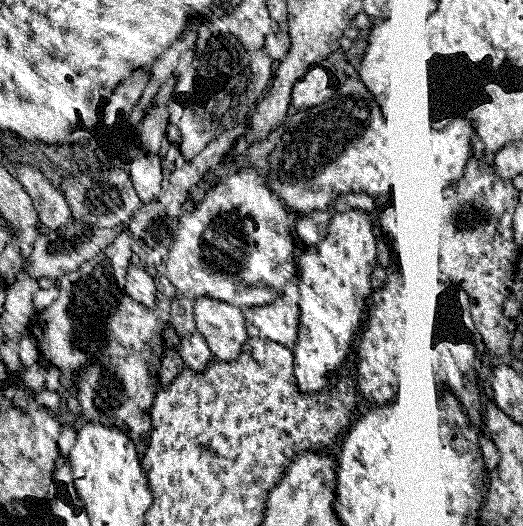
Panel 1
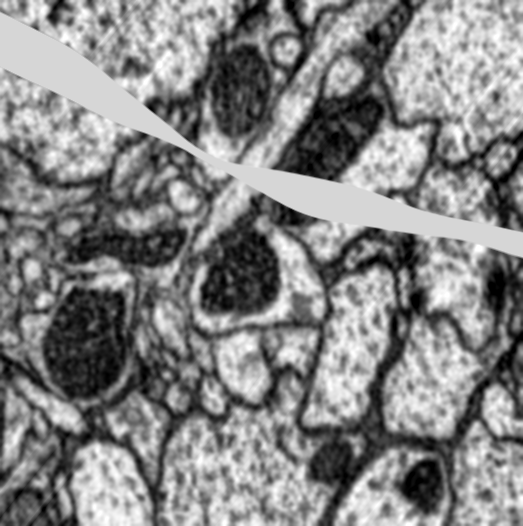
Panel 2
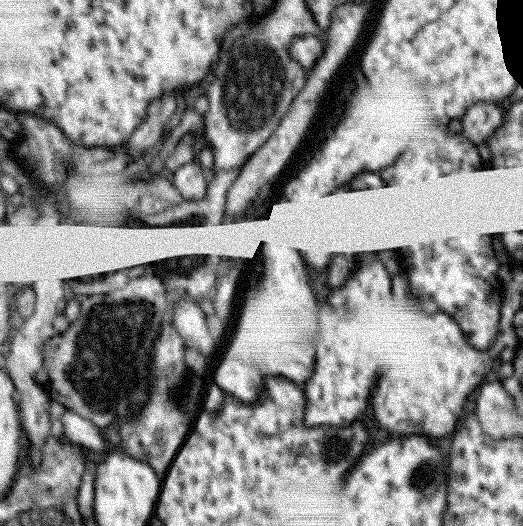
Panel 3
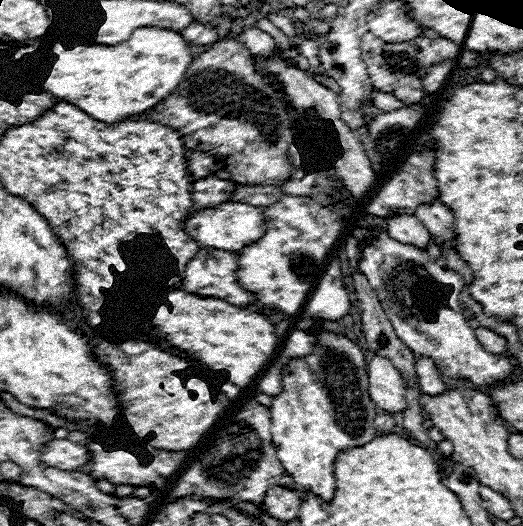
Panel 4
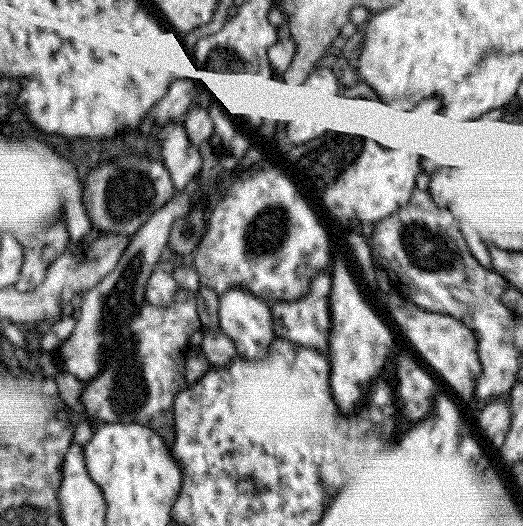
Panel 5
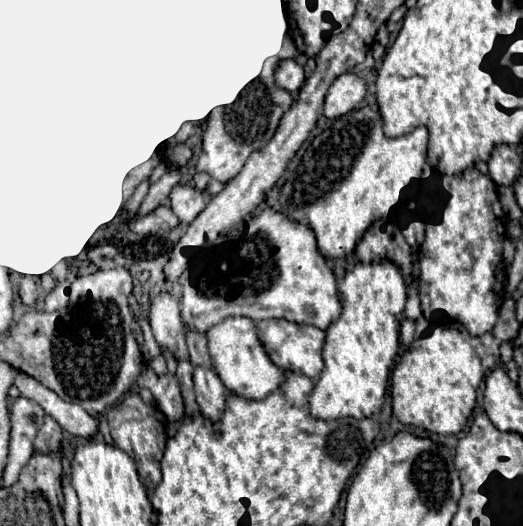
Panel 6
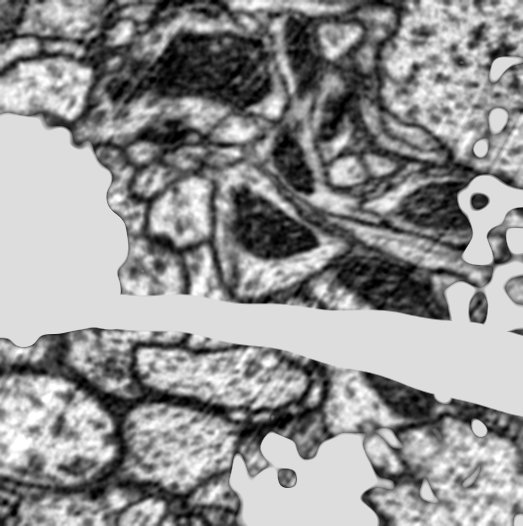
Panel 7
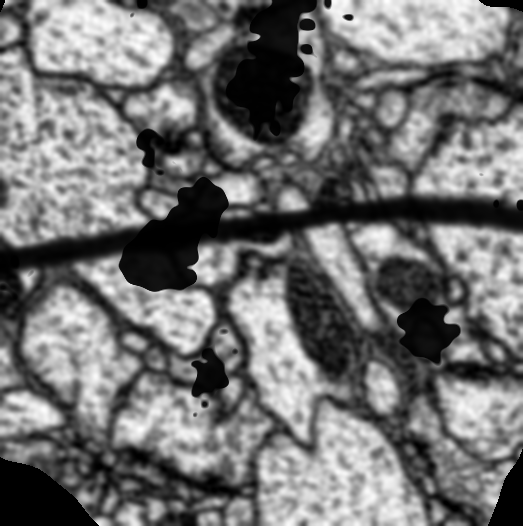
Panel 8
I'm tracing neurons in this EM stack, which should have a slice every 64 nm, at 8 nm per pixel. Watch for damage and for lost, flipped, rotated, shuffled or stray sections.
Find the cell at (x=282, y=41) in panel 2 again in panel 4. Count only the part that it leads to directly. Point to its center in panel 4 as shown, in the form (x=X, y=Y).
(x=430, y=381)

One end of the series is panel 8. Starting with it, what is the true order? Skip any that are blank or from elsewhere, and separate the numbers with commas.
8, 6, 2, 3, 7, 1, 5, 4

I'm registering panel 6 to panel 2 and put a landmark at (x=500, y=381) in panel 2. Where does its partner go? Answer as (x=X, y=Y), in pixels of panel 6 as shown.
(x=503, y=369)

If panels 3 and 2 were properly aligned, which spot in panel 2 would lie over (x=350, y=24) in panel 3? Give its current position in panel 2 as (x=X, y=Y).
(x=332, y=22)

